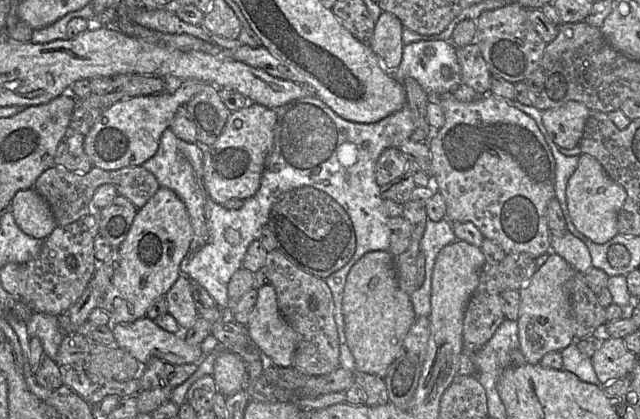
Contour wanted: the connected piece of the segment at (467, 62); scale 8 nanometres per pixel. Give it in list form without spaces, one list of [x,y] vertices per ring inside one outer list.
[[[476,42],[456,49],[461,66],[462,84],[474,89],[479,95],[489,94],[492,74]]]

